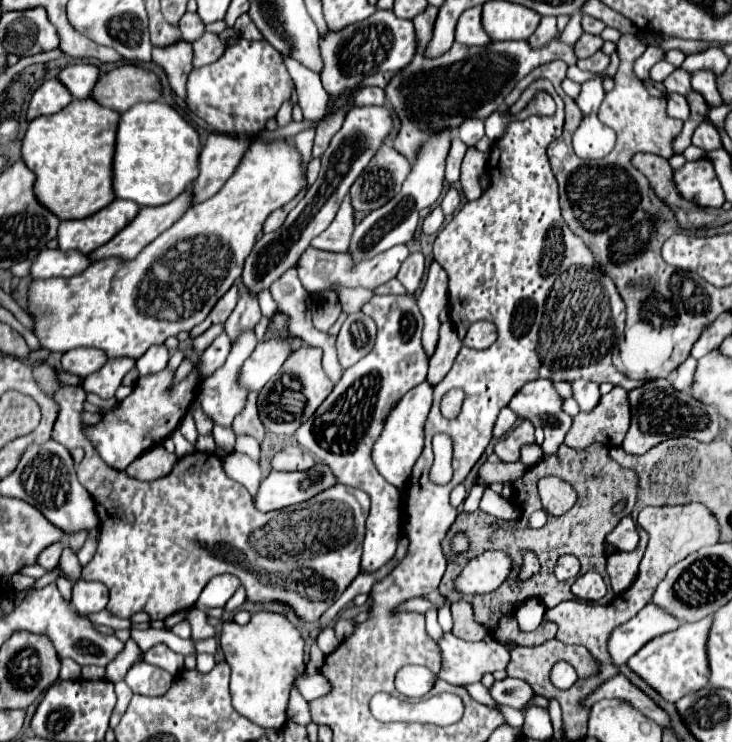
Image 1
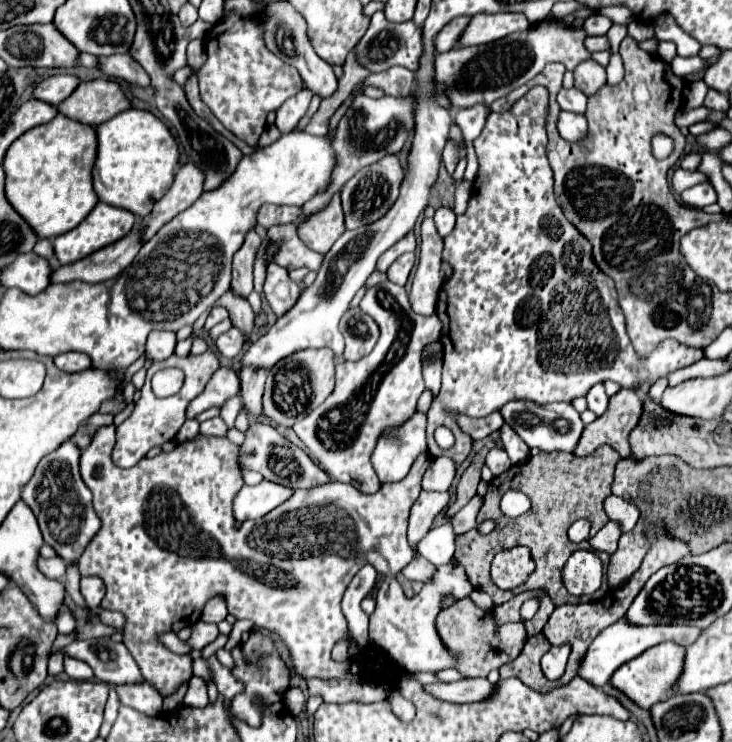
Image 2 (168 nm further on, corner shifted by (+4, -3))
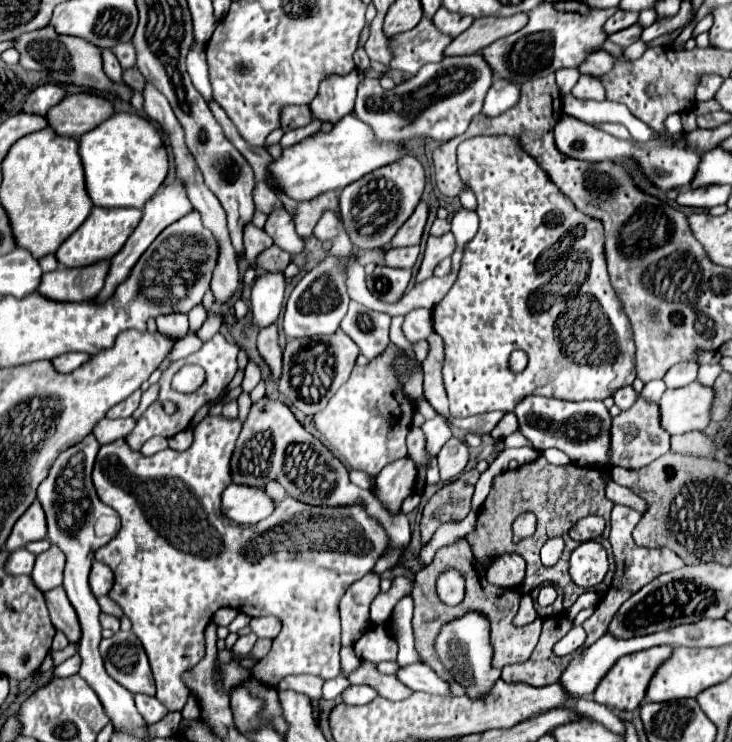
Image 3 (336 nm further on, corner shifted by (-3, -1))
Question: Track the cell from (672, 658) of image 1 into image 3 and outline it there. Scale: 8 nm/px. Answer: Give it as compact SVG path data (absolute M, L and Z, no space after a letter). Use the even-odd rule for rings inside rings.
M656 646L644 652L634 652L632 656L624 656L620 660L616 660L614 668L610 668L610 672L604 676L604 680L600 680L596 692L592 694L592 698L598 704L604 704L608 708L616 708L616 710L636 710L640 706L640 702L646 696L646 688L648 682L652 678L652 674L656 672L656 668L672 654L670 646Z

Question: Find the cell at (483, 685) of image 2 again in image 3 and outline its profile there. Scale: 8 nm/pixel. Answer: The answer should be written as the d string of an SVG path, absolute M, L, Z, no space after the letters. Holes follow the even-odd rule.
M410 664L410 666L400 666L396 672L396 678L406 684L412 690L422 690L430 694L450 694L448 684L432 672L426 664Z

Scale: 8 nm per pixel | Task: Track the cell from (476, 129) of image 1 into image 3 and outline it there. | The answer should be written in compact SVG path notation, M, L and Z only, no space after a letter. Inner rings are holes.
M496 80L486 94L482 112L486 116L498 116L506 108L512 108L520 100L520 86L510 80Z

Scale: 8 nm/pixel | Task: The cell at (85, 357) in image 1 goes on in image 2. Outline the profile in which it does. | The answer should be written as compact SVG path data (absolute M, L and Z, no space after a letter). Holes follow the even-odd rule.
M65 352L55 358L55 366L63 372L83 372L91 368L91 358L83 352Z

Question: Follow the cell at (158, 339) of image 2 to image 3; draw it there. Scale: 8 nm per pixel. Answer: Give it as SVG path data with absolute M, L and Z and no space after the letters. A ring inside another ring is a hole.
M182 312L158 316L156 324L158 324L160 332L164 332L166 336L172 336L172 338L180 338L180 336L188 334L188 314L182 314Z

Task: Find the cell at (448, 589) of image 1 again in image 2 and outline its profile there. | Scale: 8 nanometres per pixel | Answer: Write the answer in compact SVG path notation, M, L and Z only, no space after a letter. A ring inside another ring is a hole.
M601 446L585 458L577 458L571 452L539 452L537 456L531 456L525 464L513 466L509 472L491 480L489 492L485 496L485 504L477 516L477 522L483 522L485 518L495 518L499 522L499 528L485 536L473 528L455 538L457 550L453 558L457 558L457 562L465 568L465 574L473 584L473 588L487 592L495 606L511 600L513 596L526 590L545 592L555 606L569 604L569 592L561 582L561 570L569 560L569 554L573 554L573 550L591 550L591 546L587 540L573 544L567 536L567 530L579 518L587 518L591 522L591 536L595 536L597 530L603 528L603 524L607 522L603 502L607 496L611 496L613 472L619 458L621 456L611 446ZM507 490L527 492L531 500L531 510L521 514L519 518L507 518L499 508L501 496ZM519 544L525 544L531 550L535 558L535 570L521 586L513 590L501 590L491 580L491 574L489 574L491 560L503 548L513 548Z

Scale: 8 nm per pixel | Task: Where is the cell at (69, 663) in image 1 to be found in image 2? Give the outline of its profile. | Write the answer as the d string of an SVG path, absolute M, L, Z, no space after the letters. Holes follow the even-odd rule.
M53 652L53 656L49 658L49 676L59 676L59 674L63 674L63 654Z

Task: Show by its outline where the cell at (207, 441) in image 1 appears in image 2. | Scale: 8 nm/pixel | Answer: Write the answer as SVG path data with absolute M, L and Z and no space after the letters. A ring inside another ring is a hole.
M221 418L205 420L205 422L201 422L201 428L199 428L199 434L203 434L203 436L219 436L221 438L221 436L225 436L225 432L227 432L227 426Z

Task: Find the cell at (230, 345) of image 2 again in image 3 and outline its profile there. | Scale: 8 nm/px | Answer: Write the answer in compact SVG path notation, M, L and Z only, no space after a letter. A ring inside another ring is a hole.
M262 272L252 286L252 324L270 326L278 320L284 302L286 280L282 272Z

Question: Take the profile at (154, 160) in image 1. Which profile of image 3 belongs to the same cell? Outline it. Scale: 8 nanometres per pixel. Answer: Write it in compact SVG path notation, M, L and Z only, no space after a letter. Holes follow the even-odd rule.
M130 112L112 114L106 122L80 136L78 154L86 172L88 196L94 206L102 208L144 208L168 174L168 154L162 144L162 134L150 120Z

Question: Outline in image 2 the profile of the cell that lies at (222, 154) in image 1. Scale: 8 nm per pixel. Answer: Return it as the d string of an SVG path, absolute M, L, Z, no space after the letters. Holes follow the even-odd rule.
M193 162L183 164L175 174L175 182L169 192L155 204L153 214L143 218L145 240L155 236L157 230L165 226L171 218L175 218L179 212L187 210L203 194L203 182L205 172L199 166L193 166Z

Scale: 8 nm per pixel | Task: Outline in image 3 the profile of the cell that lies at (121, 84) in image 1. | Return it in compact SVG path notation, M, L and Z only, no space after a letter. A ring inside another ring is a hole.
M72 94L66 96L60 104L52 106L46 114L48 124L58 136L80 138L88 130L100 126L108 116L114 114L114 106L108 98L98 94Z

